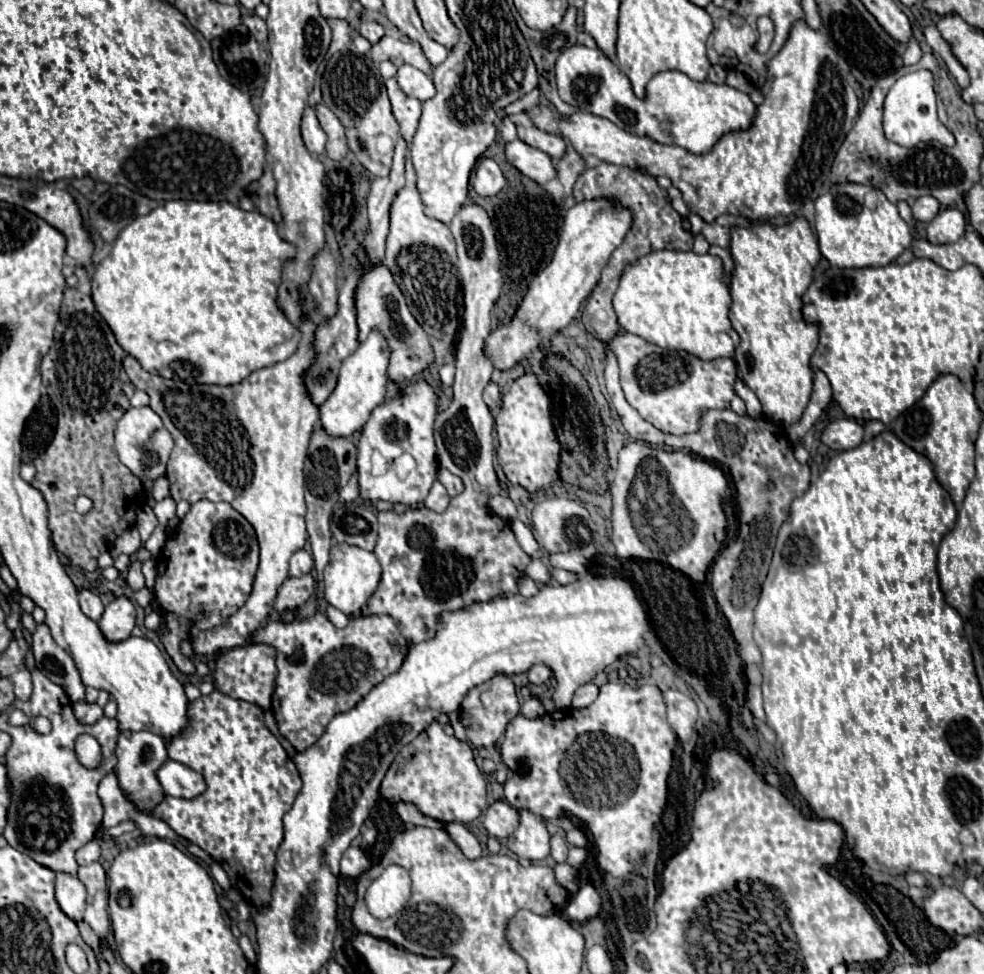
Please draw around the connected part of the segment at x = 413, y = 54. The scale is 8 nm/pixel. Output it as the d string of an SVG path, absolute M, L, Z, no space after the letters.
M385 35L385 37L381 37L381 41L377 41L377 45L371 45L369 55L371 55L371 59L375 63L387 59L387 61L391 61L395 65L409 63L409 65L421 69L427 75L433 73L433 67L425 59L421 47L417 43L413 43L413 41L401 41L401 39Z

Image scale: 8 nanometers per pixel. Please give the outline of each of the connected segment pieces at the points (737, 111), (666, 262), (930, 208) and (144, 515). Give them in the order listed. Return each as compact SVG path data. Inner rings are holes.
M573 45L565 49L555 61L555 79L559 97L565 103L605 117L629 133L649 135L659 143L677 145L695 155L709 153L725 133L749 129L757 113L757 105L747 93L729 85L715 85L711 81L699 83L679 71L657 73L647 85L647 97L637 99L631 91L629 79L597 47L589 49ZM663 121L669 121L667 131L661 131Z
M653 251L645 257L641 257L637 263L627 265L621 279L619 289L613 297L613 307L617 313L617 319L621 327L627 333L639 335L645 341L673 349L673 351L687 351L703 361L713 361L719 357L733 357L735 347L739 345L739 335L733 329L727 313L731 307L731 293L729 293L729 281L725 277L725 269L721 265L719 257L713 257L709 253L697 255L693 251Z
M919 197L917 201L915 201L915 205L911 207L911 211L913 211L913 217L915 217L915 221L919 221L919 223L929 223L937 213L939 213L939 209L941 209L941 205L939 205L939 201L935 199L935 197Z
M151 507L139 509L135 527L137 527L137 531L141 533L141 539L143 539L143 541L147 541L147 539L151 537L151 533L153 533L155 527L157 527L157 517L155 517L155 513L153 513Z

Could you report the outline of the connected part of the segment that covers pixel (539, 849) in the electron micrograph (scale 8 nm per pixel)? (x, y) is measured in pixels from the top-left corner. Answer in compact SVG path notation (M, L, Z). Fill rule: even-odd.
M519 811L521 823L519 827L509 835L507 847L523 859L529 861L541 861L549 857L549 831L545 823L533 815L531 811Z

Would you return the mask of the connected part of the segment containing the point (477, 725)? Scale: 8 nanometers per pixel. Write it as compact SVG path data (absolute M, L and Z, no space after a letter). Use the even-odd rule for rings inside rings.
M493 677L485 681L485 685L477 685L477 689L469 689L461 705L461 715L463 715L466 737L475 747L493 745L505 733L507 723L519 715L519 699L515 693L513 679L511 677Z

